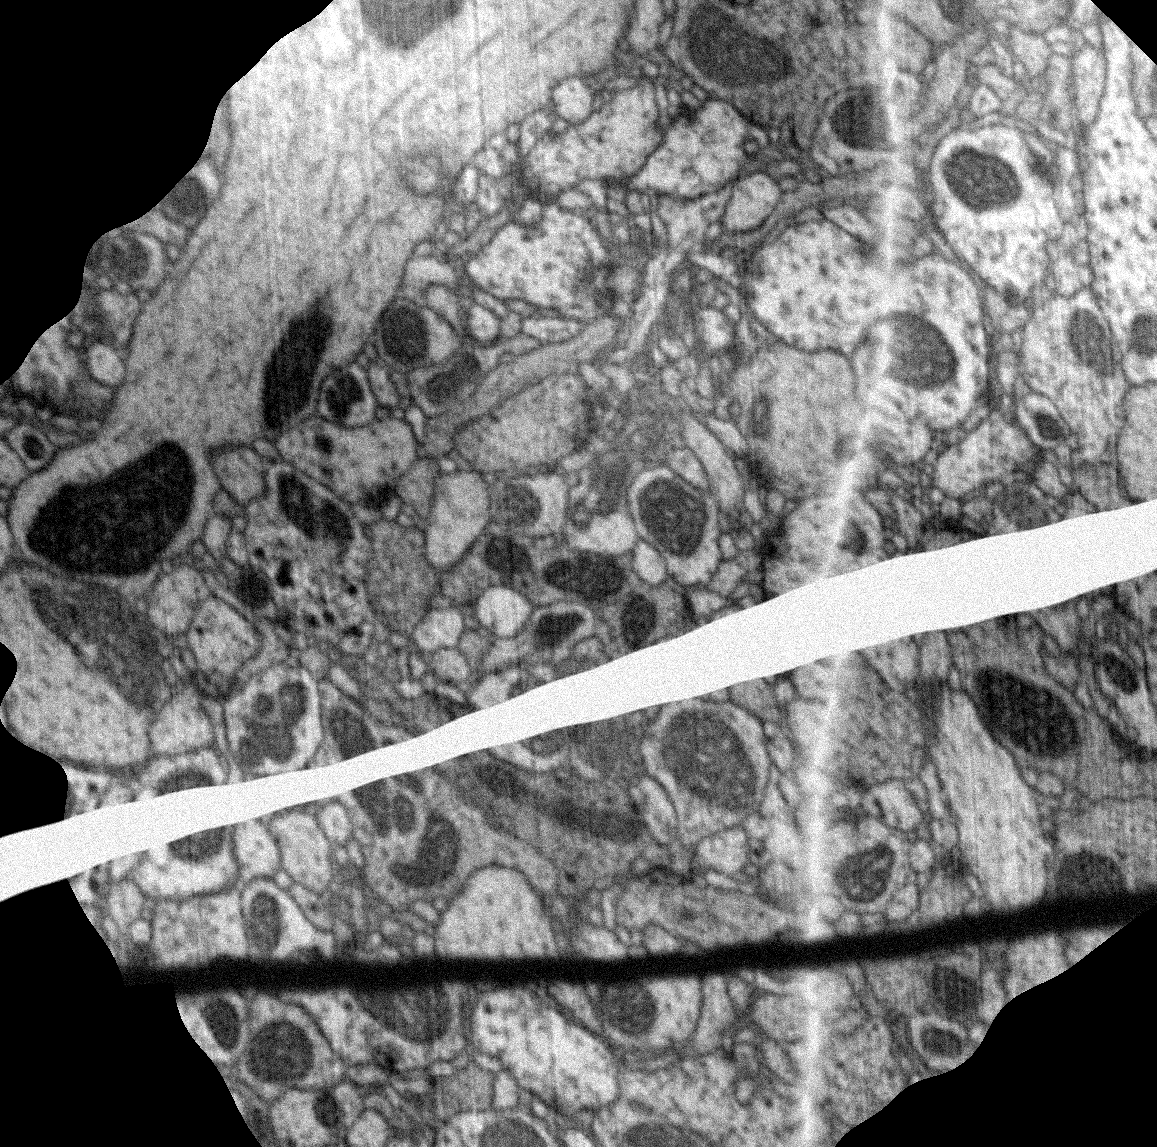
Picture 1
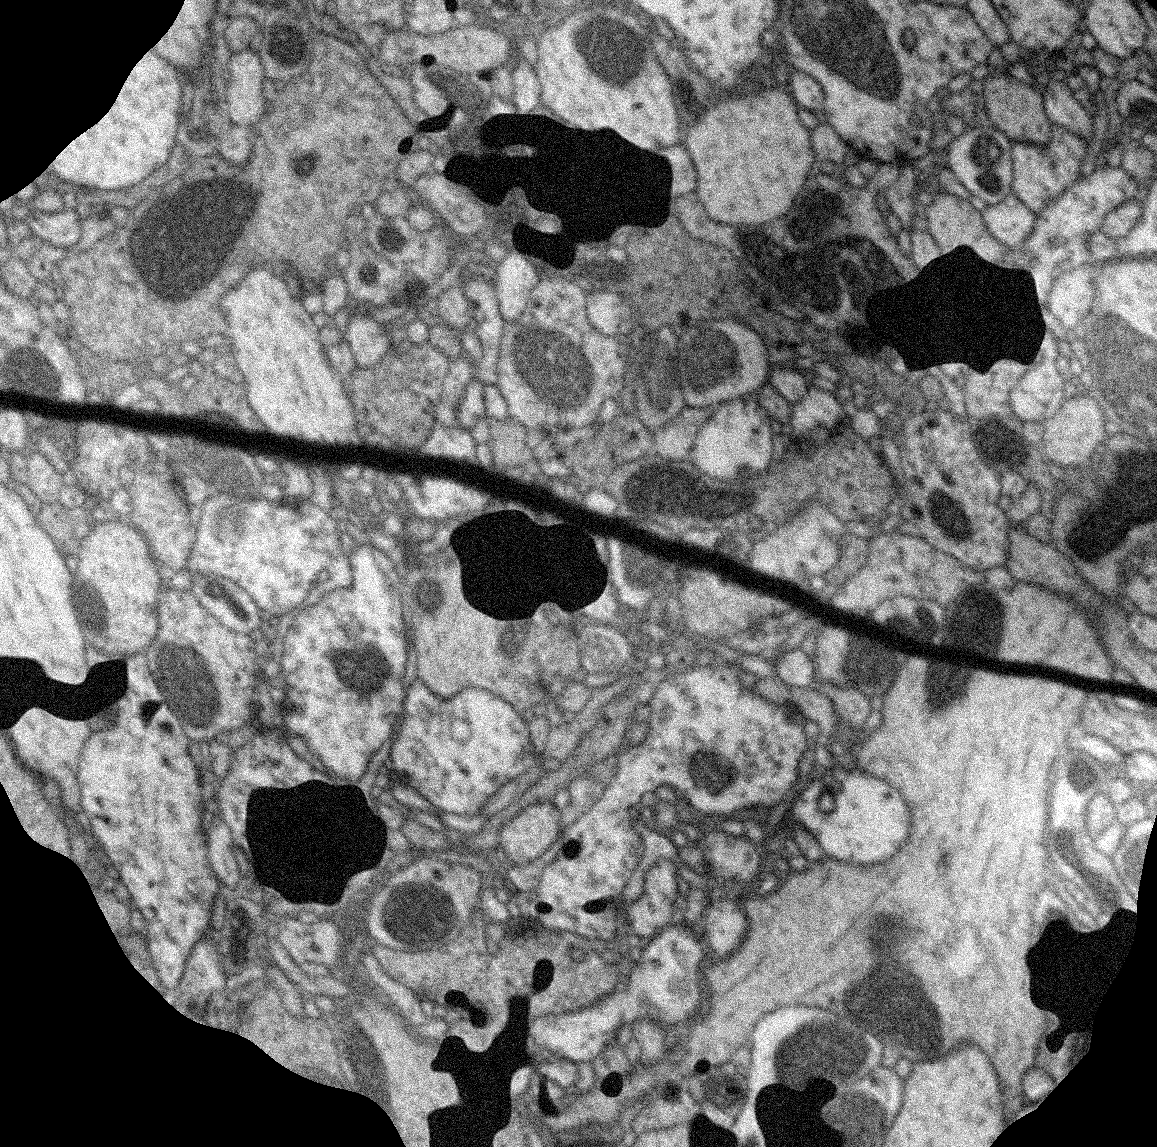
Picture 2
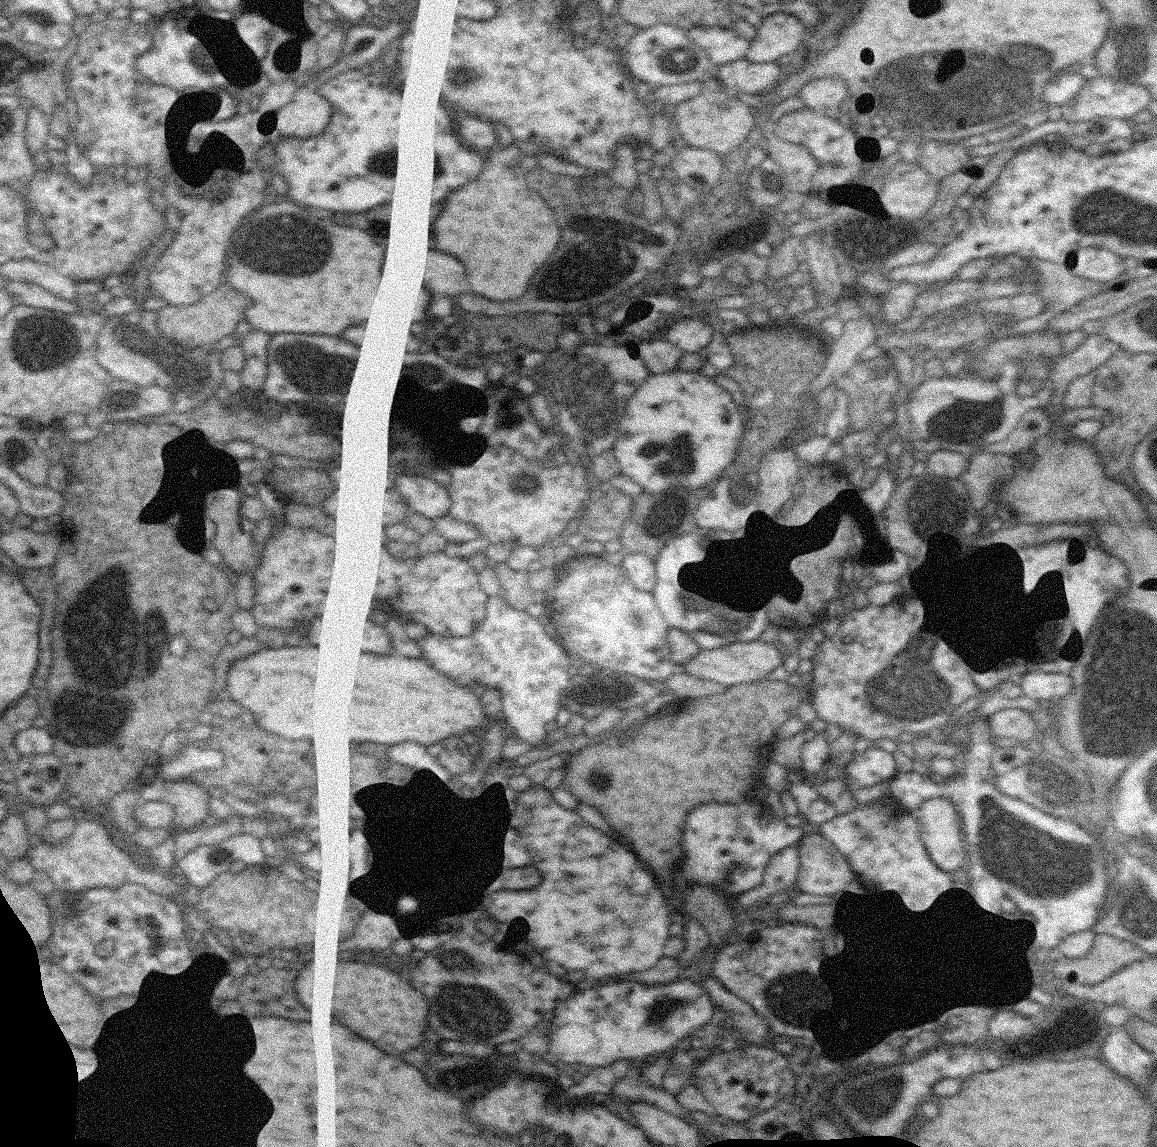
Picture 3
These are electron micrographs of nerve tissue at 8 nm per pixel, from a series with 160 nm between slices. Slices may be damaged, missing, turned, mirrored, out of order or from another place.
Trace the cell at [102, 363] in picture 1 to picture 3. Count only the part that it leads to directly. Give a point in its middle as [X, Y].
[1101, 266]

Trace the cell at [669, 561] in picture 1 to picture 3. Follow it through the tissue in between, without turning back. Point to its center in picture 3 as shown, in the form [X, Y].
[602, 618]

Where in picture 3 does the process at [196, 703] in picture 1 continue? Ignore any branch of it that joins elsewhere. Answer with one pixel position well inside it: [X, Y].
[827, 93]

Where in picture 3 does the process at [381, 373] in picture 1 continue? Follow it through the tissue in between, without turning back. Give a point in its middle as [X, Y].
[949, 465]

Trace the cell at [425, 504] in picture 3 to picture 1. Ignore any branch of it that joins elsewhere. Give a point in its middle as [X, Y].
[728, 853]

